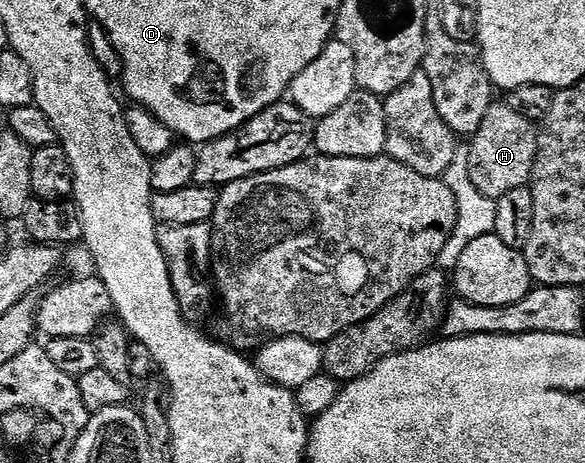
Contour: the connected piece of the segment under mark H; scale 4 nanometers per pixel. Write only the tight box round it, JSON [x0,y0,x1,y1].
[466,102,539,200]

